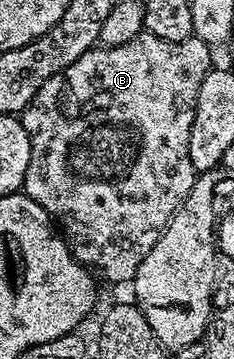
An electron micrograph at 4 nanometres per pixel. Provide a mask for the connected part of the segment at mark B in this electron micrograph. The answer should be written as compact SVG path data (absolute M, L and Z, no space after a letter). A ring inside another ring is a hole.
M144 32L138 34L133 40L129 40L129 44L100 45L98 48L92 48L89 52L85 52L85 56L73 60L69 68L49 76L49 80L41 84L37 96L33 96L33 100L21 115L31 149L29 168L25 172L25 180L21 187L22 193L37 204L41 204L43 211L51 215L52 219L58 223L65 235L67 245L71 248L72 256L92 271L103 270L104 276L111 282L130 283L134 279L141 260L145 260L153 244L157 244L161 232L167 227L169 220L185 200L185 196L189 196L195 183L197 171L189 160L189 132L193 128L195 101L197 92L201 92L201 80L205 80L207 71L213 66L211 50L203 42L206 41L199 36L192 36L180 42L170 42Z

